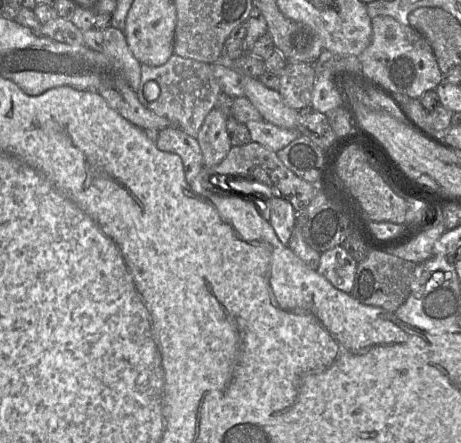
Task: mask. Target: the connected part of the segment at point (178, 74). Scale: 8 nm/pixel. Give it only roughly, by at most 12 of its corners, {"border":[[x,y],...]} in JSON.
{"border":[[174,53],[141,64],[140,103],[192,137],[221,87]]}

